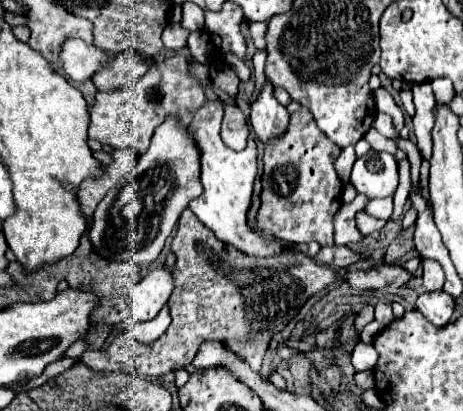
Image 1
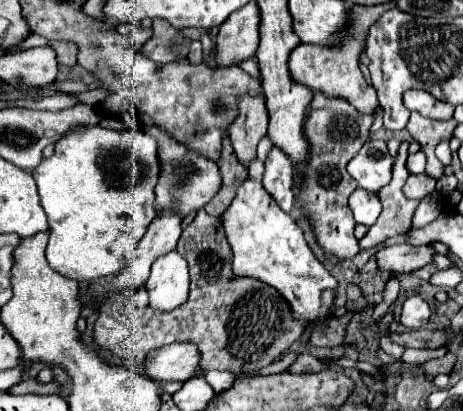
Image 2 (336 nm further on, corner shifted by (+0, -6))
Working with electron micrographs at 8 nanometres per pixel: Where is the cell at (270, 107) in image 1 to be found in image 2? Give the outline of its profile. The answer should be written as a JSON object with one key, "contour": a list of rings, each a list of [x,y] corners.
{"contour":[[[276,145],[268,151],[268,157],[264,161],[264,177],[262,177],[264,189],[276,199],[276,203],[288,213],[294,205],[292,195],[292,183],[294,183],[294,167],[292,159],[284,155]]]}

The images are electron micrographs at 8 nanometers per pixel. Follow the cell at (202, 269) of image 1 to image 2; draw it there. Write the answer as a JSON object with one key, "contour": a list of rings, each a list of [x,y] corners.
{"contour":[[[198,209],[194,221],[180,237],[178,251],[188,259],[190,267],[188,301],[172,313],[160,313],[150,307],[136,309],[130,295],[110,297],[110,303],[106,301],[100,309],[94,327],[94,343],[98,347],[142,367],[148,351],[176,341],[190,341],[202,353],[202,369],[248,375],[268,367],[300,339],[304,319],[292,315],[292,307],[284,303],[284,297],[274,287],[232,273],[232,251],[218,217]]]}

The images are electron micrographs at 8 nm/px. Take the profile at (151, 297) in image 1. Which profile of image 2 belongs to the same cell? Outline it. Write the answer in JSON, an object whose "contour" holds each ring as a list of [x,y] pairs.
{"contour":[[[178,251],[158,257],[144,287],[150,297],[150,307],[156,311],[168,313],[186,303],[190,293],[186,259]]]}

